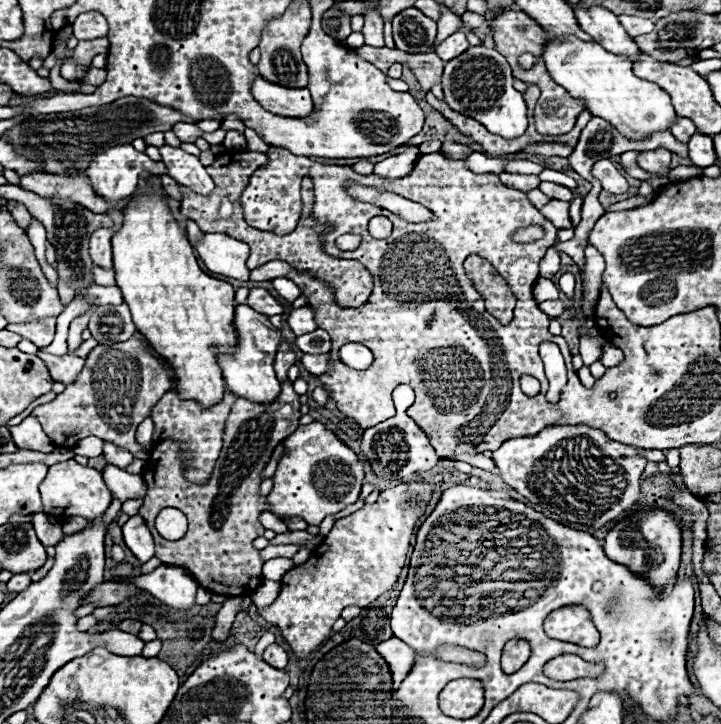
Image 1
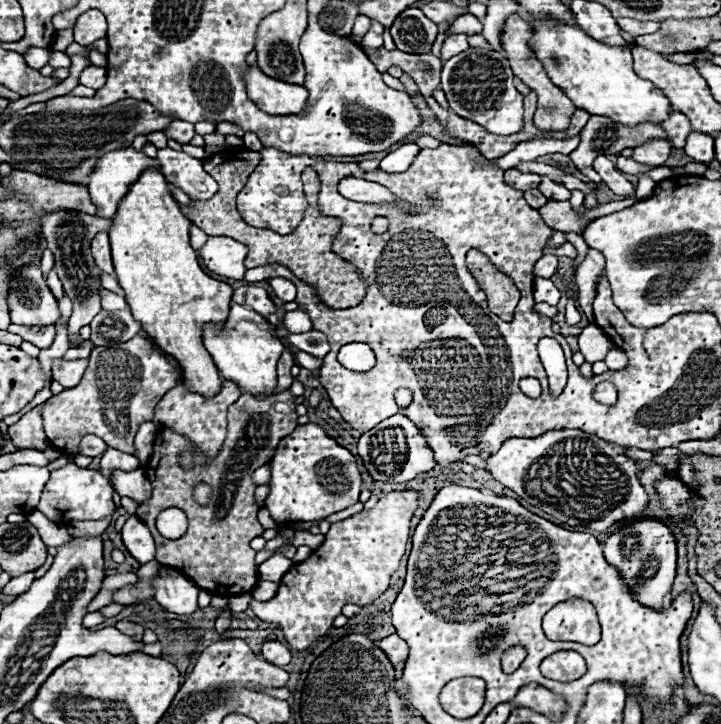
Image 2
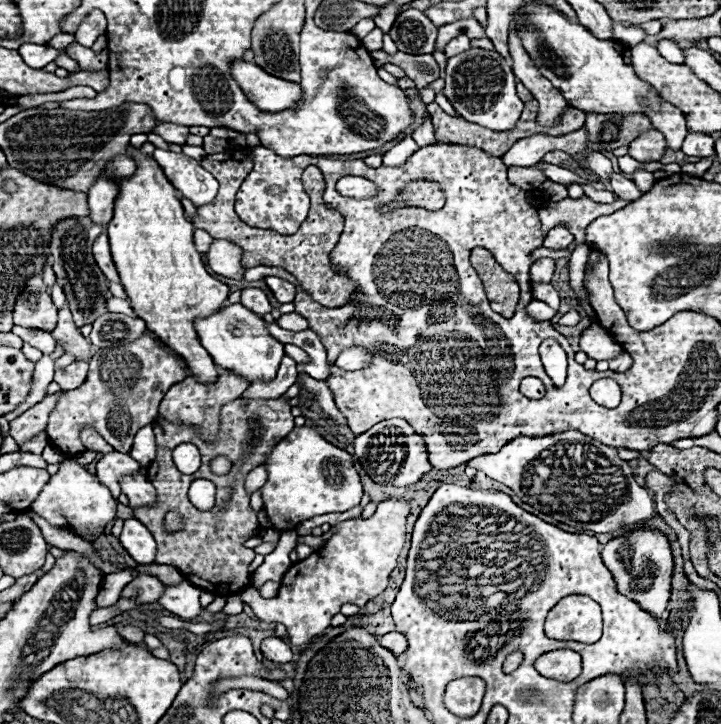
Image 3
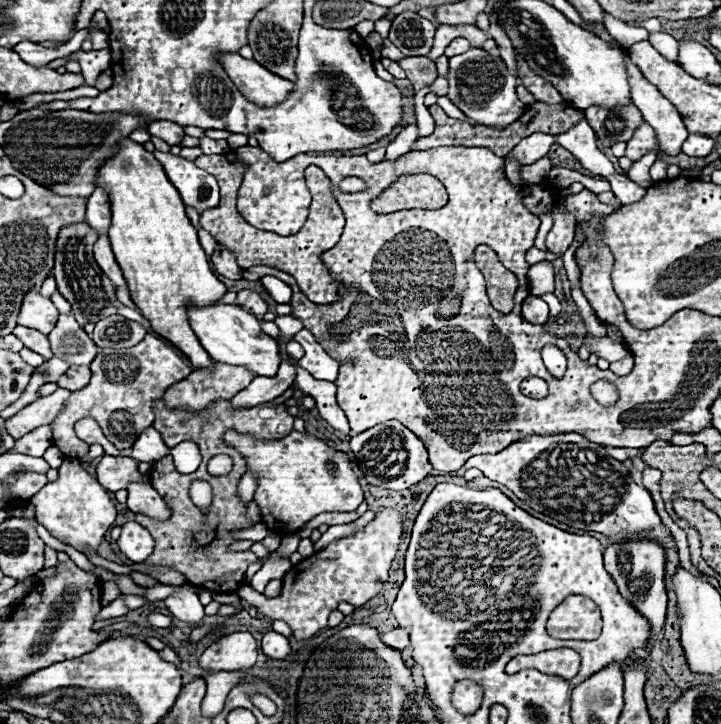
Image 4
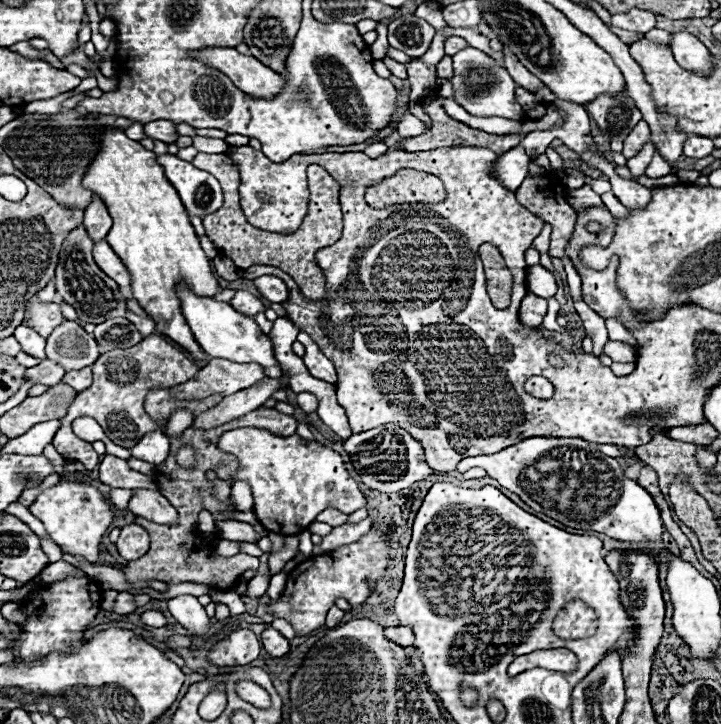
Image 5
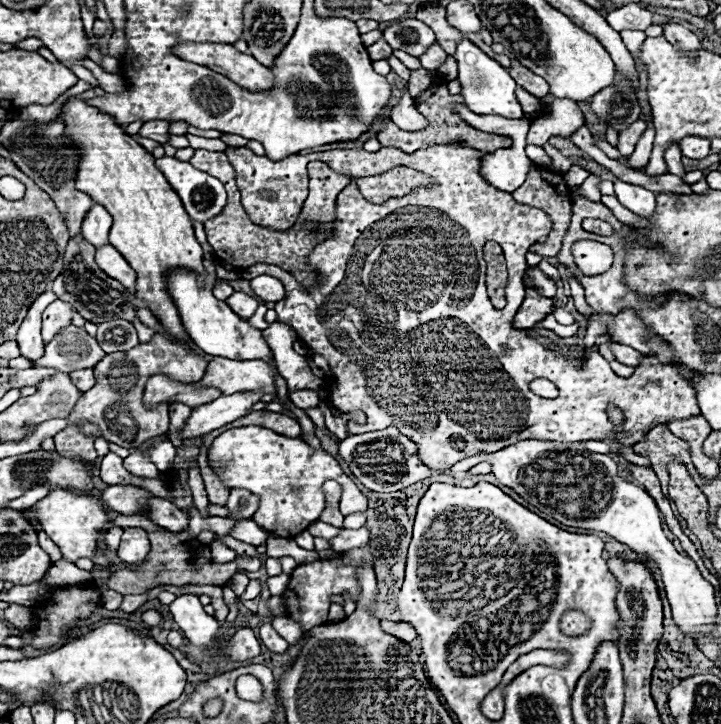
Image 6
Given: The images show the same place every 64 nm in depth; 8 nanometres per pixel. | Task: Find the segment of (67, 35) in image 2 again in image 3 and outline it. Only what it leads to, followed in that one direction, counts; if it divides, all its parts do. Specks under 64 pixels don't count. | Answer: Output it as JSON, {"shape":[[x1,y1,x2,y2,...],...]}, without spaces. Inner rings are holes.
{"shape":[[62,32,54,36,52,40,47,43,47,45,58,50,62,50,70,45,74,39,75,37,73,34]]}

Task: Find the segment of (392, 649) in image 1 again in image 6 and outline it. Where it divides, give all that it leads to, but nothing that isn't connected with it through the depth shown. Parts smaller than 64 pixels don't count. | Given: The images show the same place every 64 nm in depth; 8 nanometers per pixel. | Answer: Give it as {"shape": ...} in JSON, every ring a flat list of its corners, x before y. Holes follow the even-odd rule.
{"shape":[[382,620,382,630,388,632,388,634,392,634,392,636,396,636,396,638,400,638,400,640,404,640,404,642,412,642,418,636,416,630,410,624,406,624,406,622]]}

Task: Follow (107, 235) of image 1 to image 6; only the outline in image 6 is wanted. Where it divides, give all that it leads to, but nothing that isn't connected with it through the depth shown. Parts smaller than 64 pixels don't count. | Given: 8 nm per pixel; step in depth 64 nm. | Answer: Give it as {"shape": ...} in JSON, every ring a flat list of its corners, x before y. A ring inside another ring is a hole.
{"shape":[[104,246,96,250,96,264,114,280,118,280,124,288,134,292,136,288,136,272,130,268,126,258,114,248,114,246]]}

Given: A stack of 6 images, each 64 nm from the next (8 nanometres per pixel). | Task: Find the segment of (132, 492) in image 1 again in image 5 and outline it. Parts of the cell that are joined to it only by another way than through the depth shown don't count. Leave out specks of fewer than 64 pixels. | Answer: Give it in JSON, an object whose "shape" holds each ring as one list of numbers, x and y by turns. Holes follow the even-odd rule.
{"shape":[[144,488,136,490,136,494,130,500,130,510,136,516,142,516,156,524,176,524,178,522,176,508,160,492,154,492,154,490,144,490]]}

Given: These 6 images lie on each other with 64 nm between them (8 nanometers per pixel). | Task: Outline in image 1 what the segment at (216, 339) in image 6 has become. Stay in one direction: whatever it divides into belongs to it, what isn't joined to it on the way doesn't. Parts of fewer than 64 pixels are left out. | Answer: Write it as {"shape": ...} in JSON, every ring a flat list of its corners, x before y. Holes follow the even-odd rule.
{"shape":[[238,304,234,312,234,328,236,328,236,346,234,352,218,352,218,364,222,368,226,386,238,398,248,398,258,404,274,402,280,394,280,382,274,372,274,352,278,352,280,330,270,324,264,314,258,314,246,304]]}

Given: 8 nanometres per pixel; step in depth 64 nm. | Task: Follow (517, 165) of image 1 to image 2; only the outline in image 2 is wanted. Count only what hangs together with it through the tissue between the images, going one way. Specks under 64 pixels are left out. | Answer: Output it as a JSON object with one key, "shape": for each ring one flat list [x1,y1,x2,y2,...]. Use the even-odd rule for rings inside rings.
{"shape":[[542,162,518,164,518,170,522,170,522,172,534,172,534,174,540,174,540,176,550,176,550,178,560,178,560,176,566,176,566,172,562,172,560,168,550,166,550,164,542,164]]}

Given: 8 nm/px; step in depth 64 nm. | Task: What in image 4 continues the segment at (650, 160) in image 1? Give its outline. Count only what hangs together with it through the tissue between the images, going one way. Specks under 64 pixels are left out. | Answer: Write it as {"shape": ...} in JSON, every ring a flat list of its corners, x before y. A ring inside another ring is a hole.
{"shape":[[642,124,634,132,634,136,626,142,626,158,638,160,640,156,644,156,650,150,658,150,656,138,654,138,654,130,648,124]]}

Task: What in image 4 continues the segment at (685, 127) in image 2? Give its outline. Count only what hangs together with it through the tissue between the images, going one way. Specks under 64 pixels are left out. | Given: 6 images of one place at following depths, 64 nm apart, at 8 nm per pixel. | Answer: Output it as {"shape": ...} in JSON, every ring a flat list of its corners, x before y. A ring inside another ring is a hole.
{"shape":[[626,48,622,50,624,50,626,74,630,80,632,102,642,112,644,120,654,128,660,152,668,156,678,156,688,136,686,128,682,126,682,116,676,112,676,108,666,98,660,96,660,92,652,84,648,84,648,80,642,76,638,66,630,60]]}

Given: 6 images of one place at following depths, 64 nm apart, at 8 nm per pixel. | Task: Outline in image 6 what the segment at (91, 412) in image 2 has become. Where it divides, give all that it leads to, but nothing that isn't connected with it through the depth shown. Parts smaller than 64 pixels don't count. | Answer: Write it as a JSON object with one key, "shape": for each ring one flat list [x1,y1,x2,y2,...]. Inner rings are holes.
{"shape":[[154,334,150,344,138,344,132,350,126,352,112,352,106,354,96,366,94,376,96,384,88,392,82,392,80,400,76,402,72,414,68,416,68,426,54,436,56,450,62,456,76,456,86,462,94,460,94,438,80,432,78,422,92,422,100,430,100,436,108,442,114,442,122,448,138,448,146,440,160,436,168,430,170,418,168,418,168,404,158,404,156,408,146,408,142,404,142,392,146,386,146,380,158,372,166,374,174,380,184,382,196,382,206,372,206,360,202,354,198,354,192,346,178,342,166,334]]}

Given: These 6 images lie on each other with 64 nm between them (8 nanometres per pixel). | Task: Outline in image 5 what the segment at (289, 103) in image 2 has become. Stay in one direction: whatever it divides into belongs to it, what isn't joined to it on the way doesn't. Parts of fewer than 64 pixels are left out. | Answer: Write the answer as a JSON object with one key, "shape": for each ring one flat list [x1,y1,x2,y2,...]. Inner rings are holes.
{"shape":[[210,46,196,52,196,60,226,74,242,92,256,98,274,98,280,94,284,80,274,70,266,68,254,56,244,56,236,48]]}

